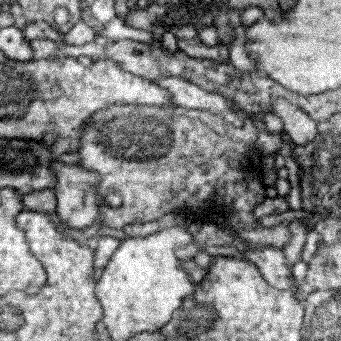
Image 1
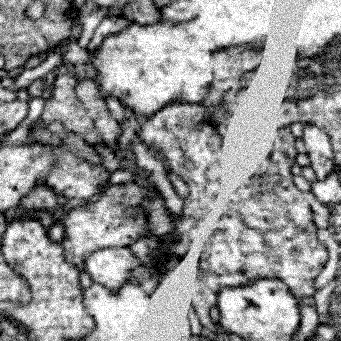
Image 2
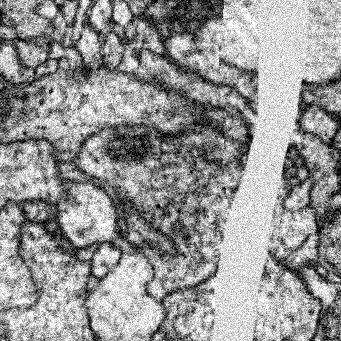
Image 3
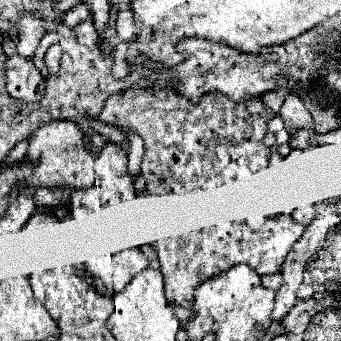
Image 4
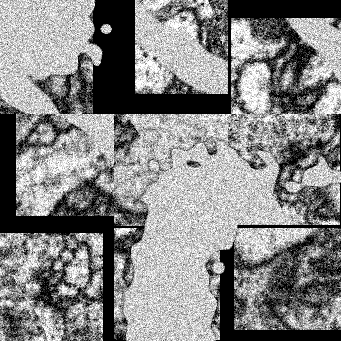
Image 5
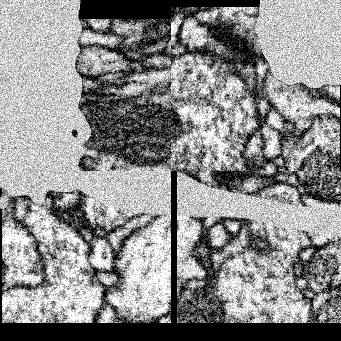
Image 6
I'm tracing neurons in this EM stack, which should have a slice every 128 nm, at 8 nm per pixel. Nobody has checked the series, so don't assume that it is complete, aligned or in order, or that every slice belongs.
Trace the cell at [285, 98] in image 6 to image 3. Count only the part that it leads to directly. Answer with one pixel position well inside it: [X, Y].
[314, 120]

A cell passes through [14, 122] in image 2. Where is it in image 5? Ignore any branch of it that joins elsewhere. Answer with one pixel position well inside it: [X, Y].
[44, 133]

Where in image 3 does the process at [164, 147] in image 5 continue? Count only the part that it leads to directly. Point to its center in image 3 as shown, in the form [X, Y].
[319, 34]

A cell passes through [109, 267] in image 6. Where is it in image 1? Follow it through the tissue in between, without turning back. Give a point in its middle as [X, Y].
[107, 247]

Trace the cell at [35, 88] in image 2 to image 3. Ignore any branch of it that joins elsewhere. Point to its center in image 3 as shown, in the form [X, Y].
[49, 67]

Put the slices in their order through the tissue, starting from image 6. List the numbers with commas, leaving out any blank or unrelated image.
6, 1, 3, 4, 2, 5

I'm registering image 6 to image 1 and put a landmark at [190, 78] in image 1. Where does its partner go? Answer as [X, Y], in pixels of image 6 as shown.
[194, 60]

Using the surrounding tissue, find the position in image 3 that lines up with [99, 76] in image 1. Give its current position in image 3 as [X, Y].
[85, 85]

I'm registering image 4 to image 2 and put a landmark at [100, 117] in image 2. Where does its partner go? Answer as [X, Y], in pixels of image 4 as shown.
[104, 73]

